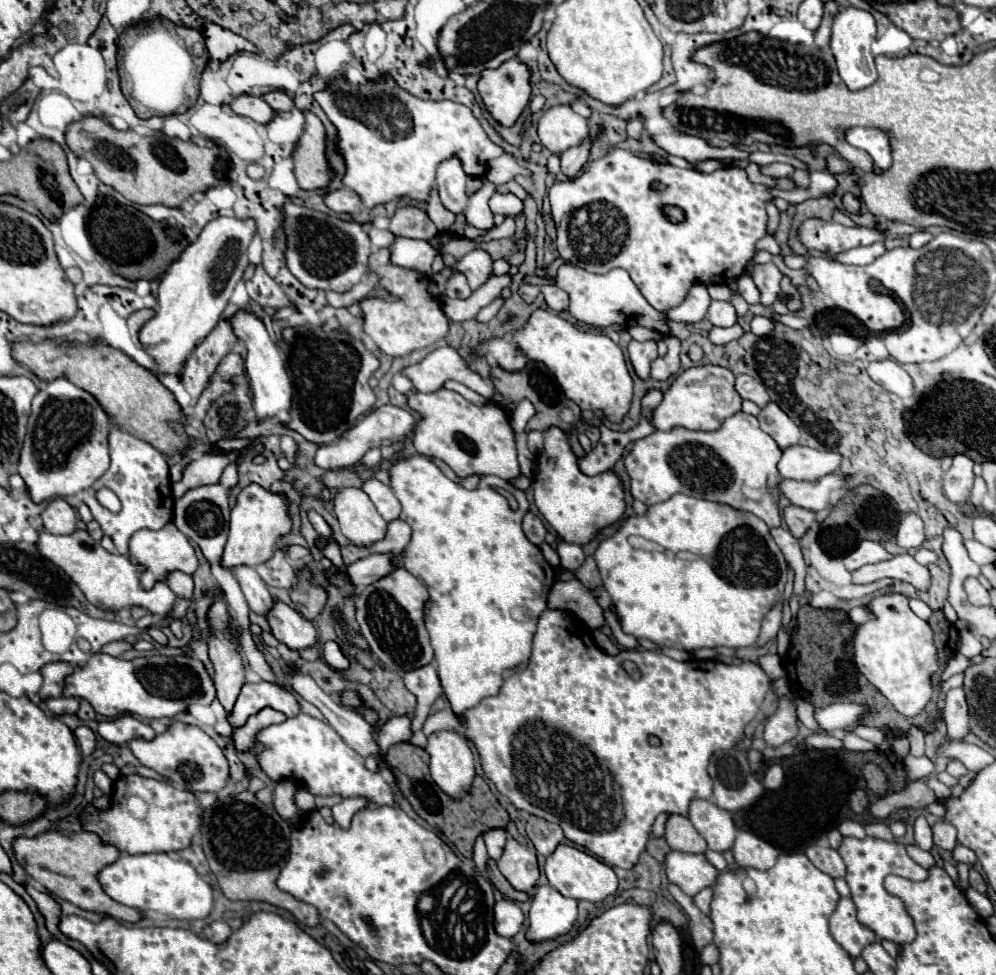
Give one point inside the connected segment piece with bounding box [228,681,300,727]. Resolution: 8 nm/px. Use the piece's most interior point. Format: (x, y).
(253, 696)

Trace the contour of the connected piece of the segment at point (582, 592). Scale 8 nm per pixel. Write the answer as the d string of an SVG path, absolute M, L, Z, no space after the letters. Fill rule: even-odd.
M578 579L556 581L548 594L550 609L566 609L578 615L590 629L602 629L606 625L604 609L596 603L590 589L586 589Z

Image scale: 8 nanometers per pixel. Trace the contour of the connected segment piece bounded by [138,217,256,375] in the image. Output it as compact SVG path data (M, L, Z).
M218 217L210 221L198 239L190 243L164 271L158 287L156 313L138 333L144 351L154 359L154 375L180 375L198 343L218 325L234 285L242 281L244 269L248 267L248 245L254 233L256 225L252 219L242 221L236 217Z

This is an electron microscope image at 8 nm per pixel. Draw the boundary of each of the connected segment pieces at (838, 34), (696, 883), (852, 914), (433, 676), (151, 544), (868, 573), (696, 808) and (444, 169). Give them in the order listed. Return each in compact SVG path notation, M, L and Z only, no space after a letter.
M848 5L848 7L842 7L838 11L838 15L834 17L830 51L836 57L838 73L840 73L842 81L848 85L848 89L854 89L854 91L864 89L878 79L876 67L874 67L874 55L870 53L870 43L874 39L876 39L876 21L874 21L872 13Z
M670 851L666 855L664 865L666 865L668 881L676 883L690 897L694 897L704 887L714 885L718 877L718 871L706 861L704 855Z
M842 897L838 901L836 911L830 917L830 933L846 949L850 957L858 957L862 947L876 939L874 931L858 923L856 905L850 897Z
M424 665L420 669L408 671L404 675L404 683L408 691L416 695L416 701L418 701L414 715L412 715L412 731L420 731L430 713L430 707L444 693L438 671L434 669L434 665Z
M170 521L158 531L138 531L130 539L130 559L144 567L140 573L140 585L142 589L150 591L158 581L166 581L172 571L182 571L192 575L198 567L198 559L194 555L194 549L188 541L188 537Z
M894 555L892 559L874 563L874 565L864 565L856 571L852 571L852 583L854 585L864 585L872 583L884 577L900 579L912 583L916 589L926 589L930 585L930 573L924 565L916 563L912 555Z
M694 799L688 809L688 819L692 821L694 829L706 839L708 849L724 853L732 847L736 825L732 821L732 815L720 809L716 803Z
M452 155L450 159L442 161L436 171L436 181L438 181L438 191L440 199L446 209L452 213L462 213L468 197L466 197L466 173L462 169L462 161L458 155Z

